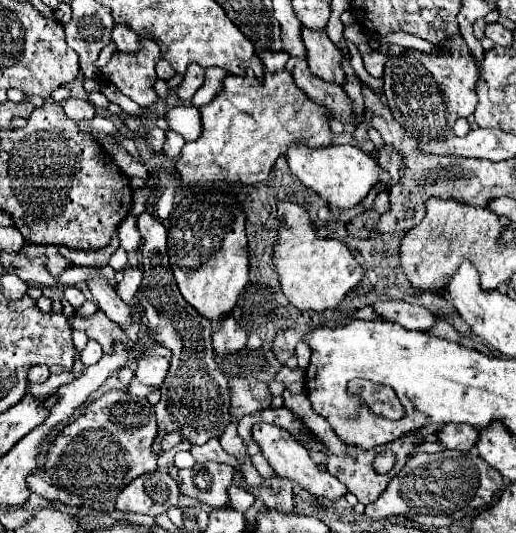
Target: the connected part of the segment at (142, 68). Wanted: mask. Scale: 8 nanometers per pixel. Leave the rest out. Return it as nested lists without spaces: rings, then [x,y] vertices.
[[[142,39],[142,49],[138,53],[114,53],[108,65],[100,69],[110,83],[114,83],[126,97],[130,97],[140,107],[152,105],[158,95],[154,91],[156,63],[160,59],[160,49],[154,41]]]

